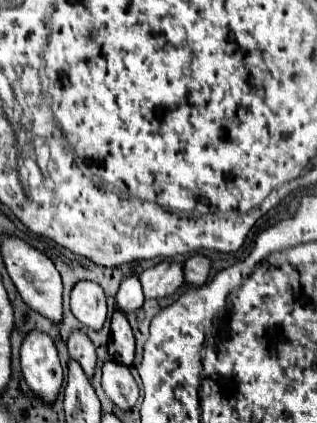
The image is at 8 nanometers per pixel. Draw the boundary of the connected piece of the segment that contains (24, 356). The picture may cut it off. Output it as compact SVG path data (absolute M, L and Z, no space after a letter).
M40 331L28 333L22 343L20 363L28 389L44 405L52 405L62 387L62 367L52 339Z

